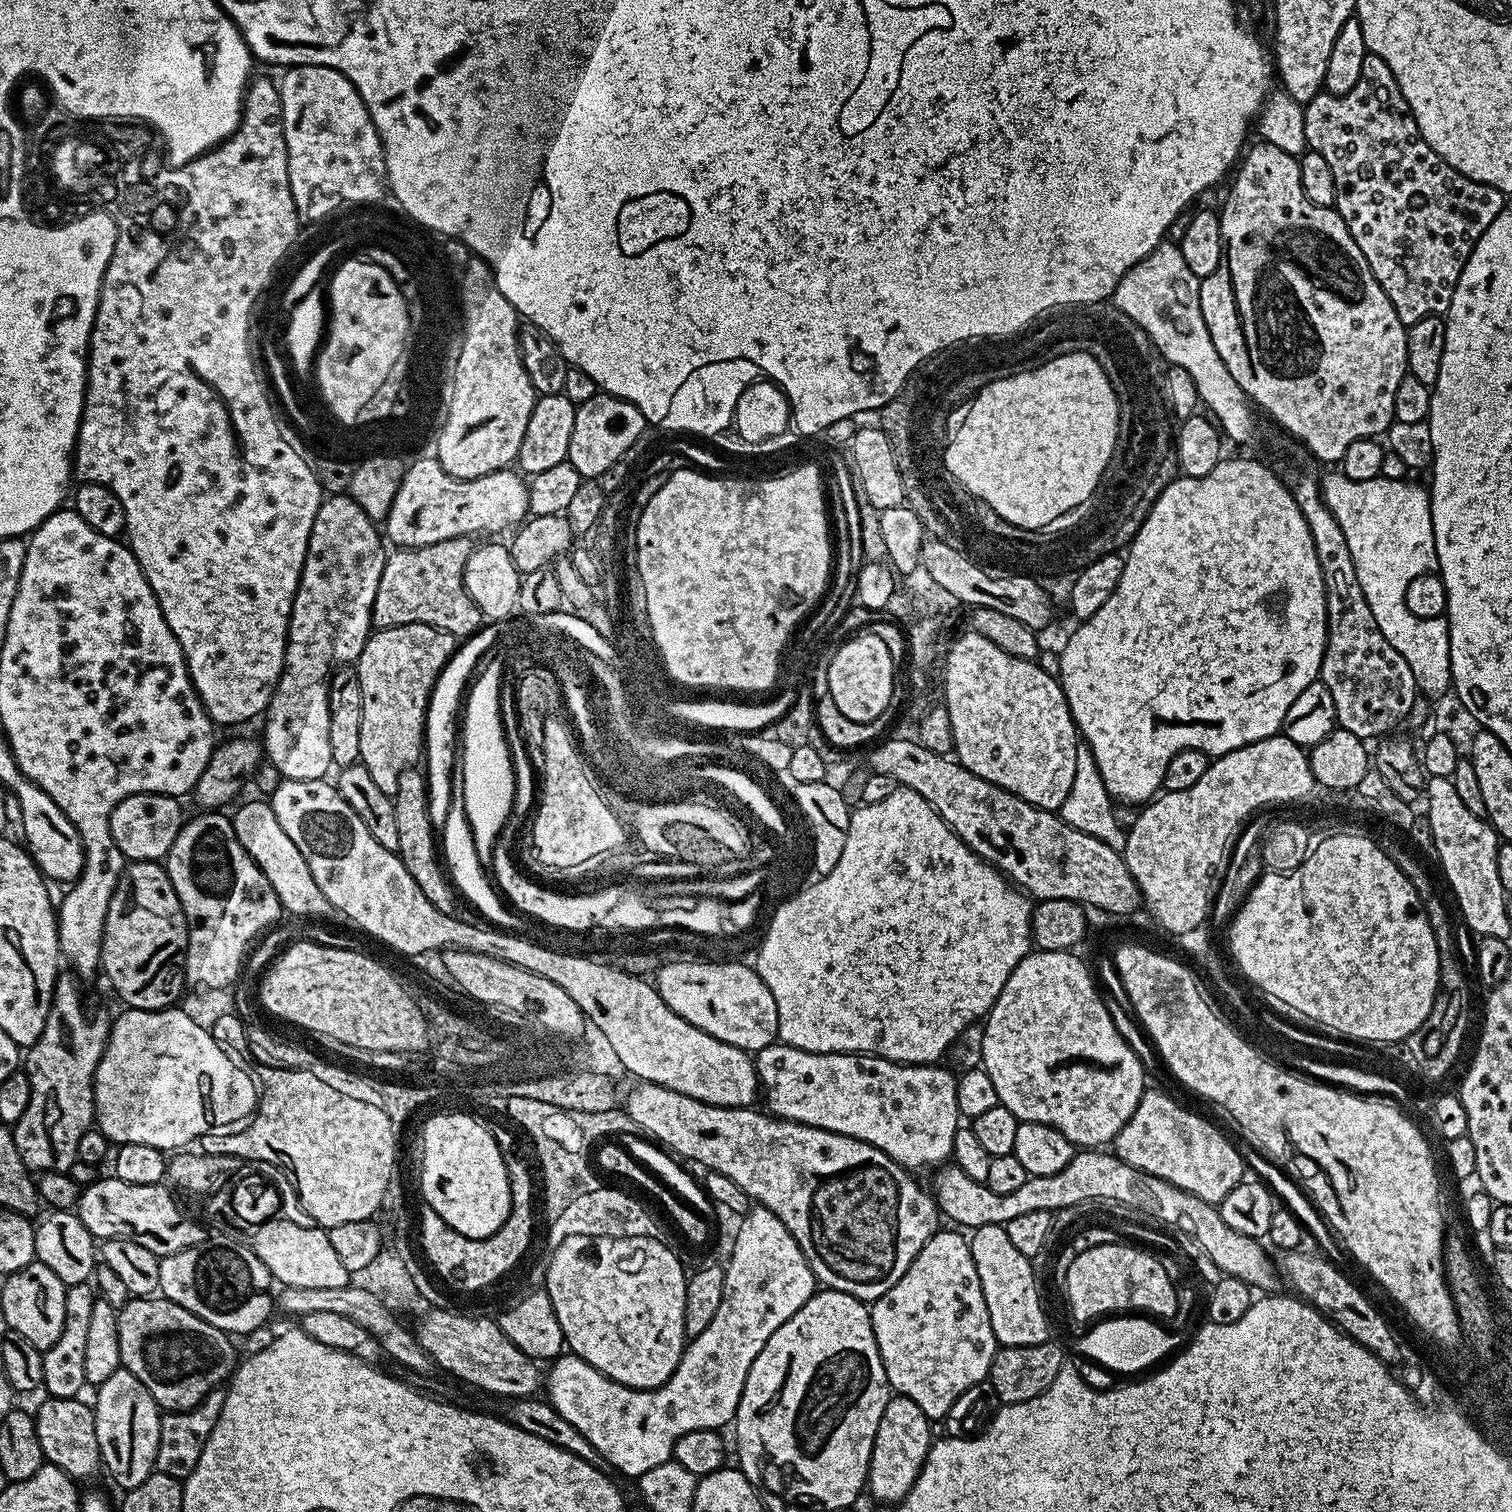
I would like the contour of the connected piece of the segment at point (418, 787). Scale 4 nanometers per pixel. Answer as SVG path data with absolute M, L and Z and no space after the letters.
M413 766L402 770L398 774L398 790L392 797L394 819L398 825L398 850L396 855L406 866L410 878L418 882L418 890L430 898L430 902L438 909L449 914L455 913L456 904L452 901L454 888L442 867L441 857L438 855L438 836L432 833L433 813L428 811L428 781L423 771Z

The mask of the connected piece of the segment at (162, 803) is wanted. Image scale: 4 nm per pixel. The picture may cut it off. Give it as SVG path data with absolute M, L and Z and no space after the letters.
M139 792L128 796L110 814L110 834L122 850L125 861L138 860L163 861L174 838L178 838L180 826L184 823L185 813L180 813L181 801L174 796L165 796L162 792Z

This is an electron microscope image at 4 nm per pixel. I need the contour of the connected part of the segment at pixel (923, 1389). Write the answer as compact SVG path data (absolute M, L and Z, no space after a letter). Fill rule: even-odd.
M940 1232L929 1244L927 1241L903 1278L888 1291L886 1299L875 1301L870 1308L876 1345L880 1347L884 1366L888 1369L889 1385L899 1395L910 1397L932 1422L943 1421L964 1393L973 1391L977 1387L975 1384L988 1380L988 1371L998 1351L992 1320L988 1316L988 1307L974 1266L972 1249L969 1241L965 1237L963 1240L959 1236L961 1233L956 1232ZM924 1344L940 1344L940 1368L903 1368L900 1363L903 1362L904 1356L908 1360L914 1359L916 1352L923 1350ZM944 1379L948 1379L948 1392L939 1396L936 1391L939 1390L940 1384L936 1380Z

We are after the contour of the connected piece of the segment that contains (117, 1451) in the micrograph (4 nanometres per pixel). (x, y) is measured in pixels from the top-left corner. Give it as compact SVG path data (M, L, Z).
M120 1367L106 1382L95 1389L96 1433L103 1467L108 1468L110 1475L116 1479L120 1490L138 1486L138 1482L146 1482L146 1478L156 1466L158 1442L160 1441L161 1408L156 1400L124 1367Z

